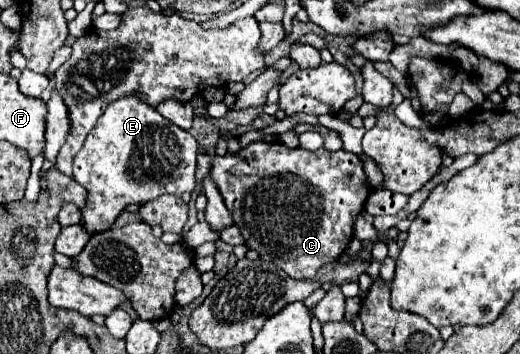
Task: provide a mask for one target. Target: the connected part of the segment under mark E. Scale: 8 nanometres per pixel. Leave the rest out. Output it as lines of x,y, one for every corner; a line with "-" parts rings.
139,98
111,102
73,158
71,178
87,190
87,202
81,208
83,230
89,234
109,230
129,204
145,204
163,194
193,192
195,156
195,138
173,126
155,108
145,106

